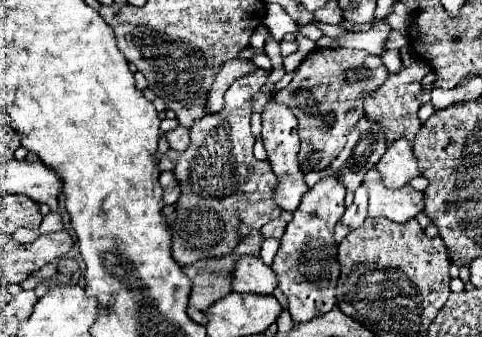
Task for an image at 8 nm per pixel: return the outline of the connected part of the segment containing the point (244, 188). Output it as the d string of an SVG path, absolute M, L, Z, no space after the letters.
M256 69L254 73L240 77L232 83L232 87L226 91L226 107L220 113L210 113L196 121L192 127L192 143L182 153L180 161L176 163L174 175L180 181L180 207L176 209L176 233L174 233L174 245L172 245L172 257L180 265L190 265L204 257L216 257L230 253L236 243L250 233L252 229L264 227L268 221L278 219L282 209L272 201L272 189L276 187L276 175L272 173L268 161L258 161L252 153L254 149L254 135L250 131L250 115L252 115L252 97L260 87L266 83L268 73L262 69Z

